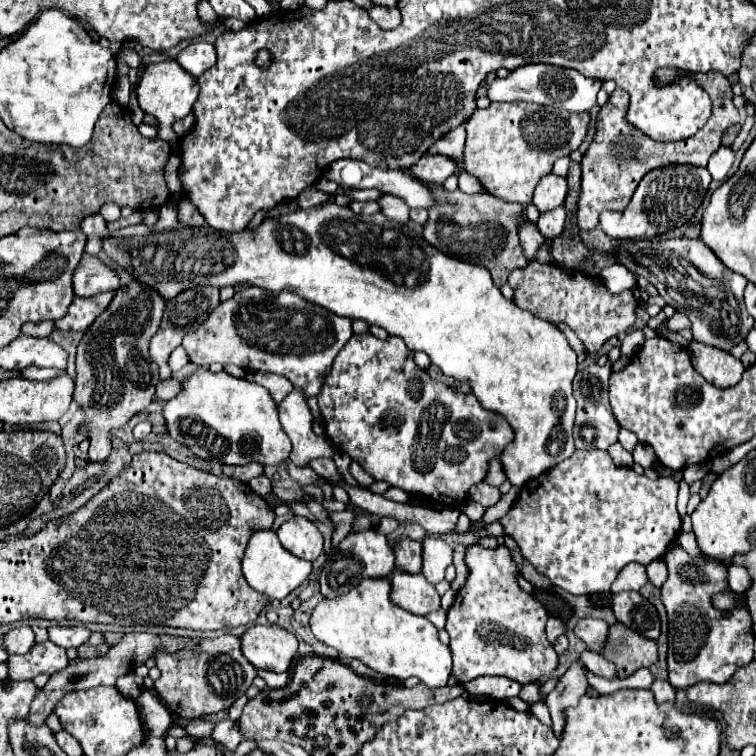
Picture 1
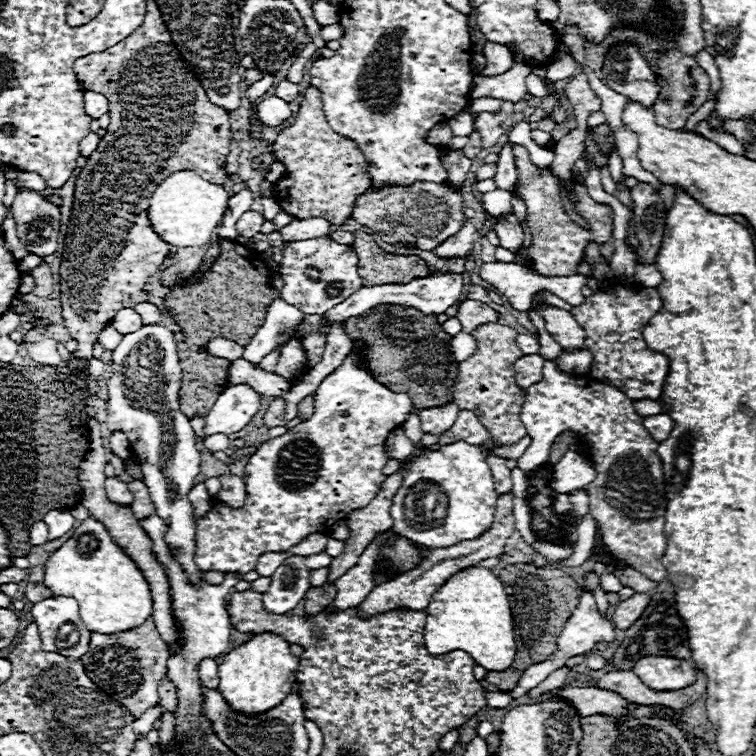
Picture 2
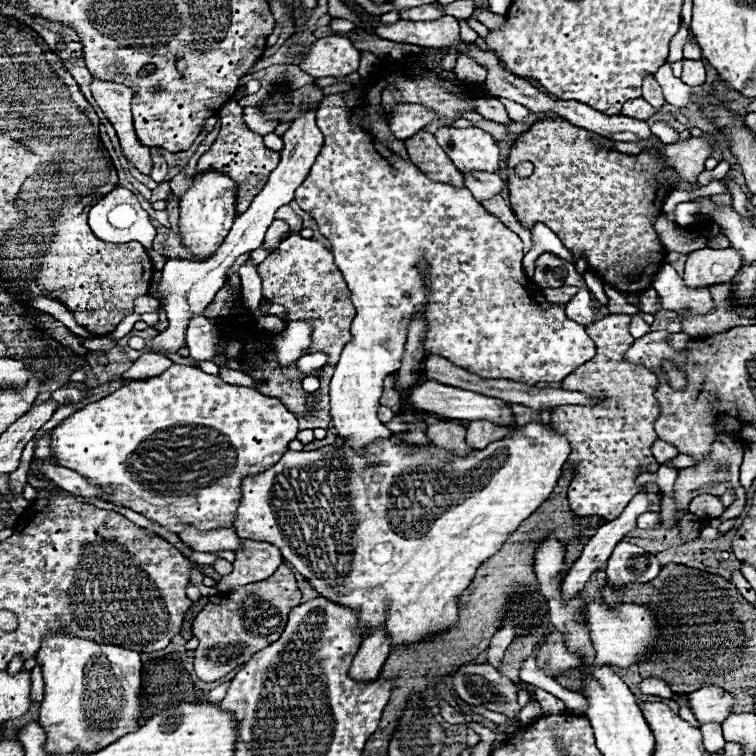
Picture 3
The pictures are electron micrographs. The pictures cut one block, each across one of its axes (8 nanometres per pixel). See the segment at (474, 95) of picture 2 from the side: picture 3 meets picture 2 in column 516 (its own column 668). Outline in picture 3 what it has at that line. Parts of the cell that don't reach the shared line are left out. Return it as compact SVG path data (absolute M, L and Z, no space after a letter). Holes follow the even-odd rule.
M664 64L656 74L654 78L660 82L662 86L662 92L664 92L664 98L668 104L674 104L674 106L688 106L690 100L694 98L694 94L690 92L690 86L686 86L680 78L674 78L672 76L672 70L670 70L670 64Z

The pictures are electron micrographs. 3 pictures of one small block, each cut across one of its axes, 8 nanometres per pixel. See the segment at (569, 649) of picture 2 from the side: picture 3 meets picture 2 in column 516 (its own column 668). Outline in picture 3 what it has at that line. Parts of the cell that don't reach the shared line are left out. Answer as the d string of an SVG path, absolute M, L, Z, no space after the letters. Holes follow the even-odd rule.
M644 678L640 684L642 694L648 696L662 696L662 698L672 698L674 692L668 688L668 682L662 678Z

